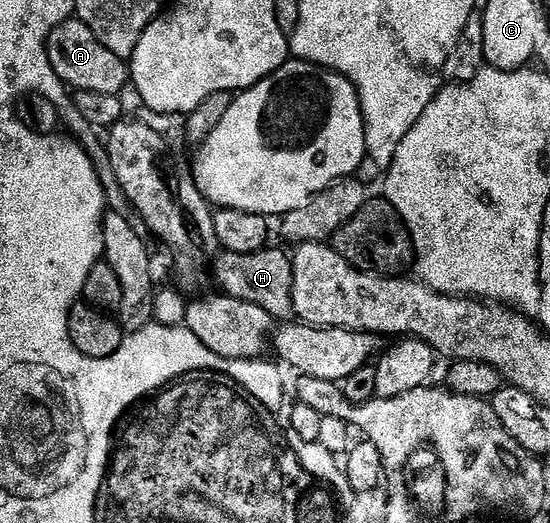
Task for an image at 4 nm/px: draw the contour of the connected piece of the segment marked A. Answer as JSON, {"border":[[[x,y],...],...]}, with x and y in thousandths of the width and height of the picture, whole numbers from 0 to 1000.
{"border":[[[124,36],[109,44],[93,61],[93,73],[85,78],[85,103],[109,157],[116,164],[131,163],[131,172],[185,174],[191,182],[205,182],[222,180],[224,168],[233,168],[233,119],[222,109],[205,105],[205,98],[198,98],[191,82],[184,82],[184,75],[153,40]]]}

